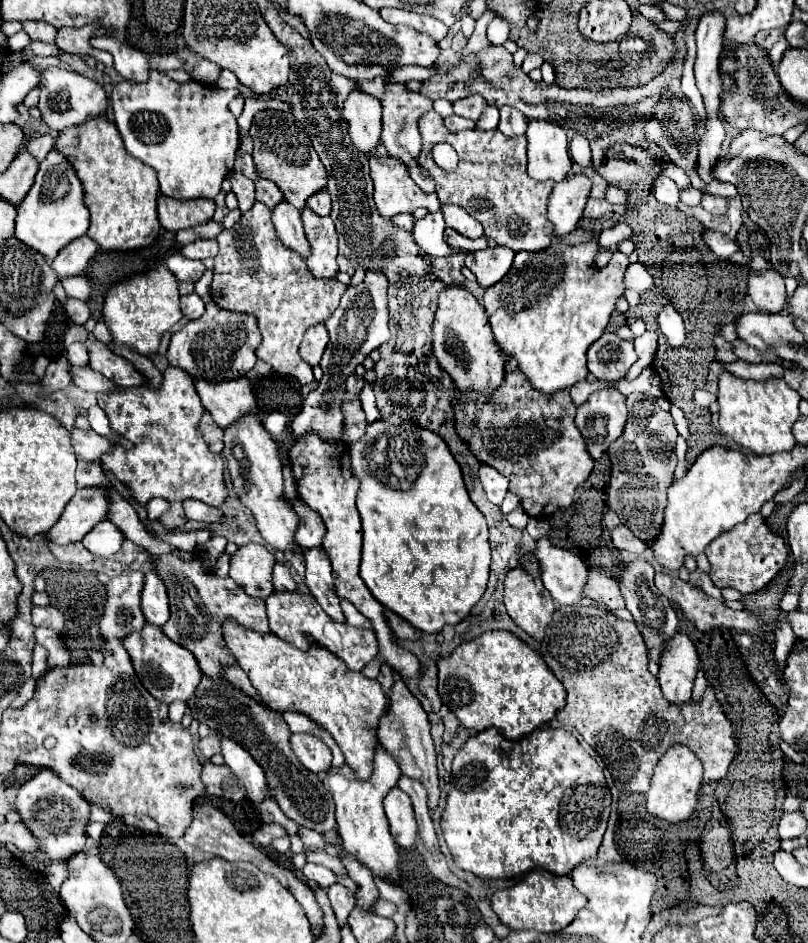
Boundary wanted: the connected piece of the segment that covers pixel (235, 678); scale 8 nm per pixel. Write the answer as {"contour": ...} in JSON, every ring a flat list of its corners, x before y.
{"contour":[[232,666,232,668,228,668,228,670,226,670,226,680,228,680,230,684,238,686,238,688,240,688,242,692,246,692,250,698,254,698,254,700,258,700,258,702,262,704,262,698,258,696,256,688,250,684,248,676,242,672,242,668,240,668,240,666]]}

